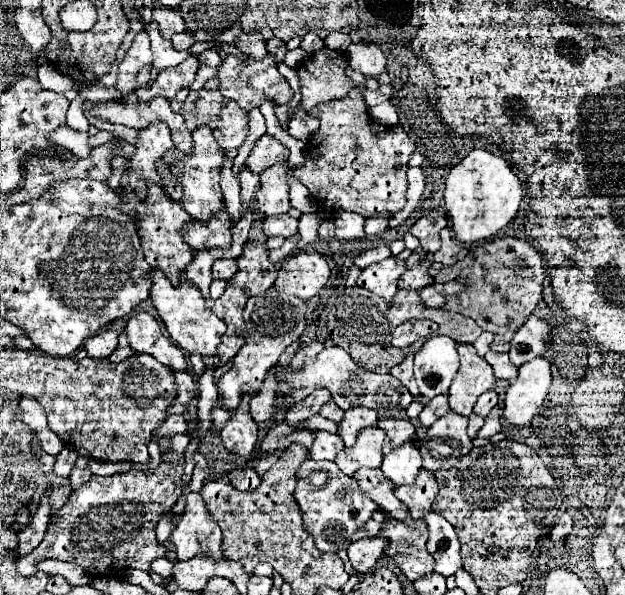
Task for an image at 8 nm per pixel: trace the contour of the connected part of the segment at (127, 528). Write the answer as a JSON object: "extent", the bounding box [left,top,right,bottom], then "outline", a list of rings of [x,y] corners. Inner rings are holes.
{"extent":[17,459,183,577],"outline":[[[183,459],[179,465],[167,465],[161,463],[155,471],[149,475],[137,473],[137,471],[127,471],[127,473],[117,473],[111,477],[99,477],[93,475],[87,483],[83,483],[79,489],[73,491],[69,501],[57,511],[57,519],[51,521],[47,527],[47,533],[43,541],[29,553],[17,559],[17,571],[21,575],[35,575],[37,573],[37,563],[45,559],[59,559],[59,561],[69,561],[79,567],[83,567],[89,575],[99,575],[99,577],[111,577],[117,573],[117,569],[143,569],[151,571],[151,563],[157,557],[165,557],[167,549],[155,539],[155,525],[161,517],[161,513],[169,511],[177,499],[183,493]]]}

